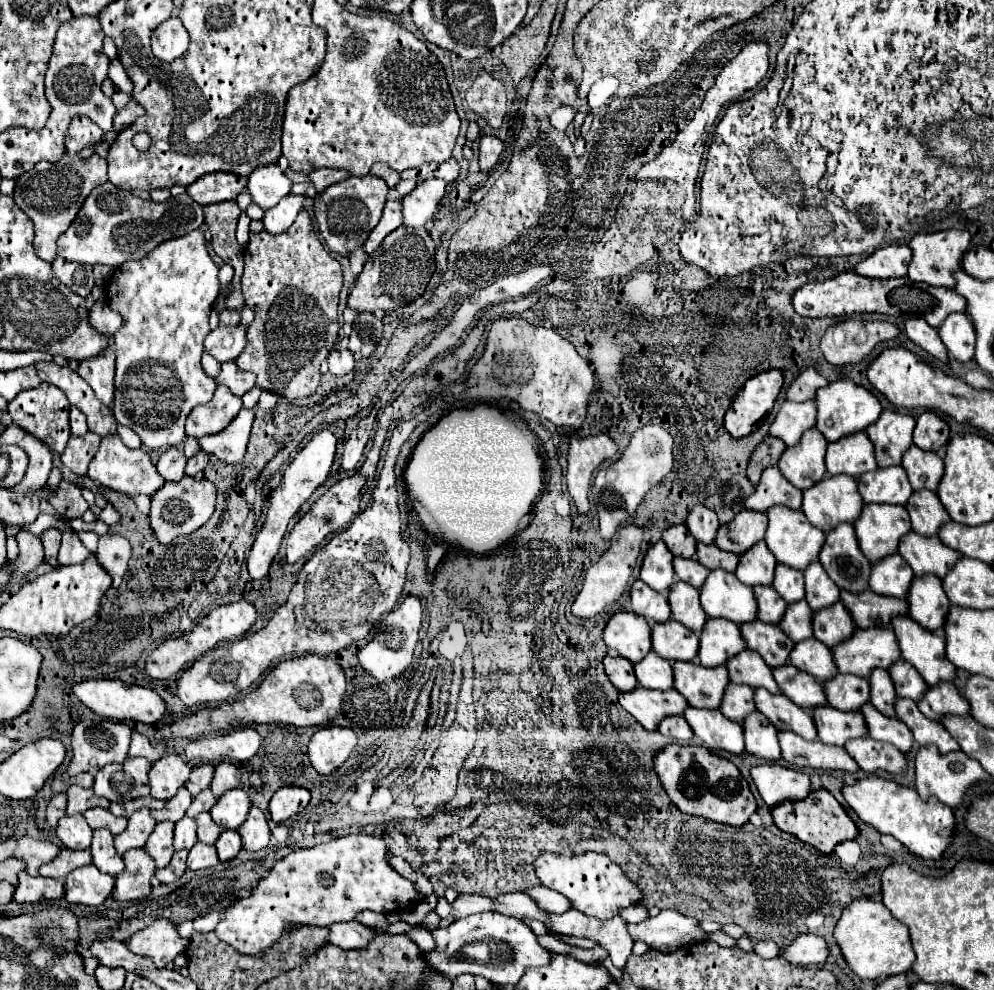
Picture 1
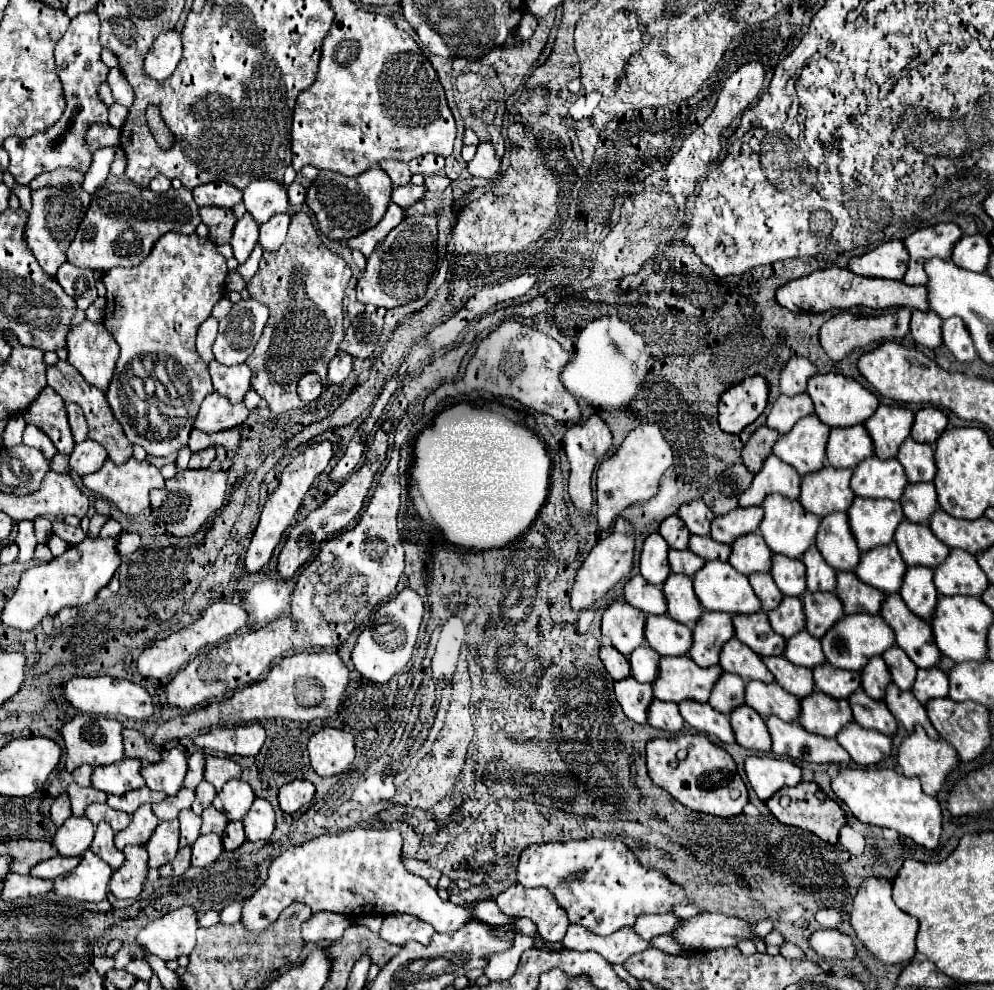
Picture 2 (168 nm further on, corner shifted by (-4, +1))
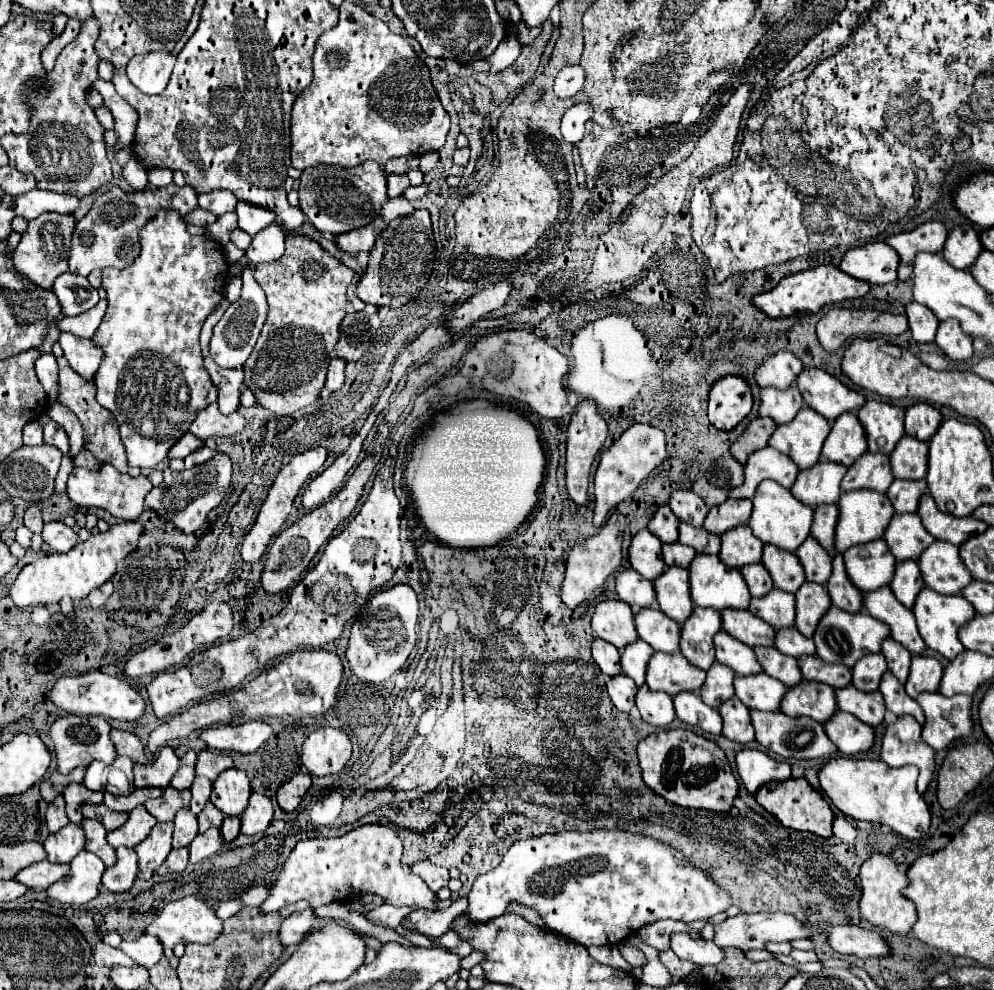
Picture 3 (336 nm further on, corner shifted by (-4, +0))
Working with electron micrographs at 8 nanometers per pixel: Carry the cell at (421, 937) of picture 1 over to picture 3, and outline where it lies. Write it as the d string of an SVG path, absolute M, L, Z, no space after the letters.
M460 897L458 901L454 901L450 907L442 909L442 911L436 911L436 913L430 911L430 913L428 913L428 911L418 909L418 911L410 913L406 919L408 919L422 935L434 939L434 937L440 937L440 935L444 935L444 933L448 931L452 919L454 919L460 911L464 911L464 907L468 907L468 899L466 899L466 897Z

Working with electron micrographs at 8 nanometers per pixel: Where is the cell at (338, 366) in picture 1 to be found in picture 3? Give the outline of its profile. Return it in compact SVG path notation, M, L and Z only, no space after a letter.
M342 359L330 361L328 377L326 377L326 389L338 391L344 385L344 367L346 367L346 361L342 361Z

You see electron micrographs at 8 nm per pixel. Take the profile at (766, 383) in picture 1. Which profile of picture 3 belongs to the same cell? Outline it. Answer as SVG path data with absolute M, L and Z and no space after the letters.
M722 377L708 395L708 419L716 429L734 429L752 409L752 393L742 377Z

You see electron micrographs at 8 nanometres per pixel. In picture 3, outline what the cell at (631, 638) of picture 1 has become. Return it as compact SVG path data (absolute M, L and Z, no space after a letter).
M602 601L592 615L592 631L596 637L612 643L616 649L624 649L636 639L634 613L624 601Z

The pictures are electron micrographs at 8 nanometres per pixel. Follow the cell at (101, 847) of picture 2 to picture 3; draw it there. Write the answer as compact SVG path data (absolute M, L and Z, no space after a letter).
M82 819L80 827L86 835L86 851L98 855L106 867L112 867L116 863L116 851L106 841L104 825L96 819Z

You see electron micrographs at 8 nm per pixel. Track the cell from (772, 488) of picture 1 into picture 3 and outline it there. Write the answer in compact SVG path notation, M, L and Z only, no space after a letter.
M764 447L764 449L756 451L754 455L748 455L748 461L744 465L746 479L740 487L730 489L728 495L732 499L752 499L756 487L764 479L772 479L772 481L780 483L782 487L790 489L792 483L796 481L796 475L798 475L798 467L788 455L784 455L772 447Z

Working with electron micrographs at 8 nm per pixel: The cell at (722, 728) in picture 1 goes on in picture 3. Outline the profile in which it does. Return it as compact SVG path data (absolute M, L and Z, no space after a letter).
M684 691L680 695L674 695L674 709L680 721L684 721L690 727L702 729L712 735L722 733L722 719L716 709L708 707L696 693Z

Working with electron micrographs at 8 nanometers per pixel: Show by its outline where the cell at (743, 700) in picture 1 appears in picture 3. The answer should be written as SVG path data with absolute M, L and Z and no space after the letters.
M718 661L712 663L712 667L706 671L706 681L700 689L700 697L706 705L718 709L720 703L728 701L730 697L734 697L734 671Z

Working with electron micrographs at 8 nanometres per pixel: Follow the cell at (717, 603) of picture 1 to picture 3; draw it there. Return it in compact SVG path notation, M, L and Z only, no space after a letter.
M698 553L688 565L690 595L700 607L746 609L750 591L738 569L726 567L718 555Z

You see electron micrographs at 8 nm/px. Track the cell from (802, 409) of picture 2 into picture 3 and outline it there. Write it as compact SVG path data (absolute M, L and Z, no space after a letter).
M796 385L788 387L786 391L780 391L776 387L764 387L760 389L760 417L772 417L776 423L788 423L796 417L796 413L802 409L804 401L800 391L796 391Z

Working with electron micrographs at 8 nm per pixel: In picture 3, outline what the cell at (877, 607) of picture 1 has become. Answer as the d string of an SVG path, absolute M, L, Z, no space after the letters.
M834 555L834 569L832 575L826 583L826 589L830 593L832 605L848 611L848 613L856 613L862 609L862 593L848 581L846 569L844 569L844 561L842 555Z

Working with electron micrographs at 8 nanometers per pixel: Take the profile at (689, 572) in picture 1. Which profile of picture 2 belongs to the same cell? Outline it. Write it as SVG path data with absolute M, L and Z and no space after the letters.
M670 550L668 552L668 562L670 562L670 570L672 572L686 574L690 578L706 564L704 558L692 554L690 550Z

